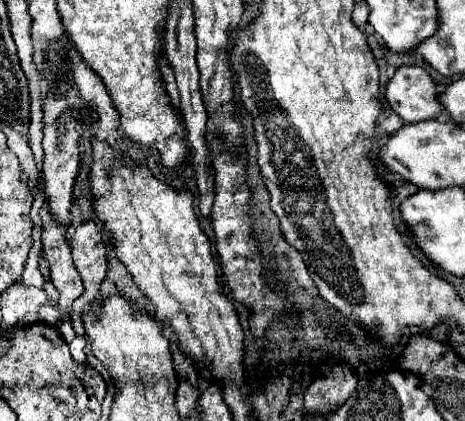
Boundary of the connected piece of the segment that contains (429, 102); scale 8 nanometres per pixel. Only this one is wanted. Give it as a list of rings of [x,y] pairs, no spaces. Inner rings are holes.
[[[399,67],[385,93],[391,109],[407,123],[435,119],[443,105],[439,103],[437,83],[423,67]]]

